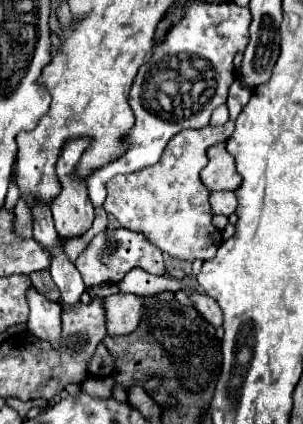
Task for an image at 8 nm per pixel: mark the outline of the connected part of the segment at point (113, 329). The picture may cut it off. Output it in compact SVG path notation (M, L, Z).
M117 293L105 299L107 309L107 333L109 335L127 335L135 331L141 321L143 297L131 293Z

